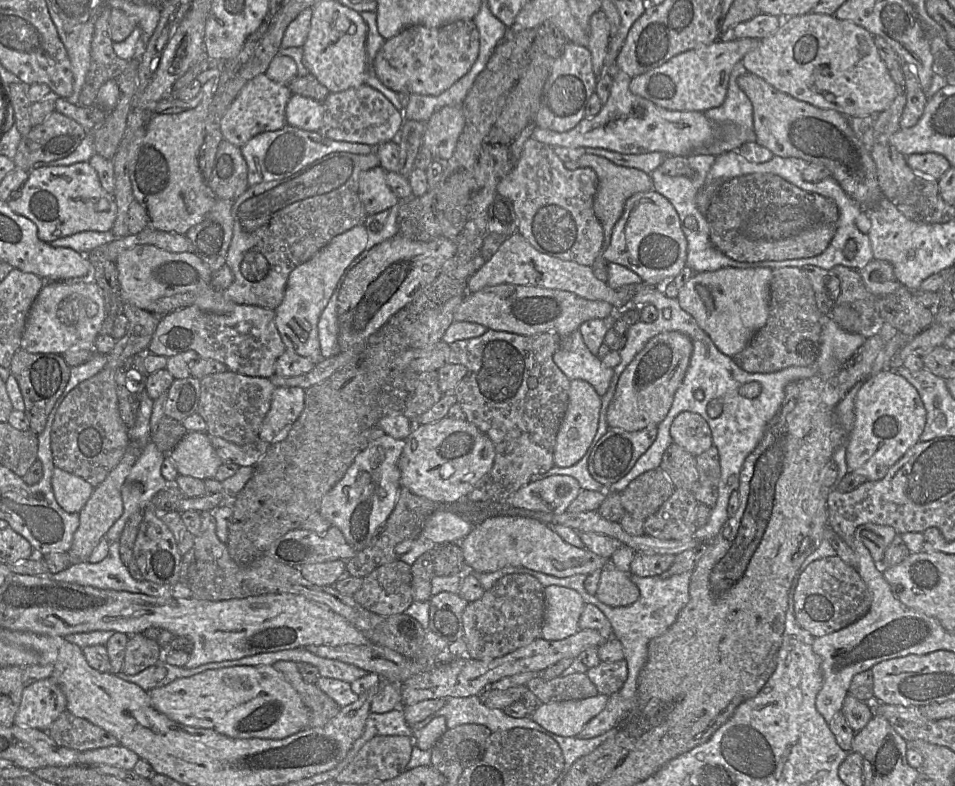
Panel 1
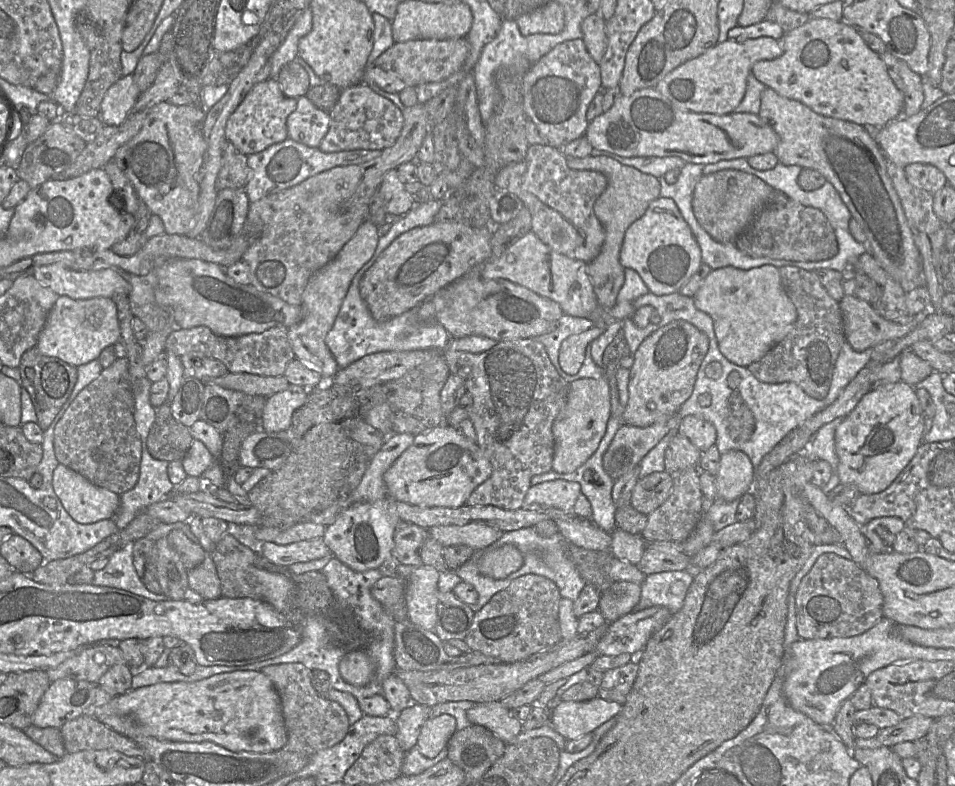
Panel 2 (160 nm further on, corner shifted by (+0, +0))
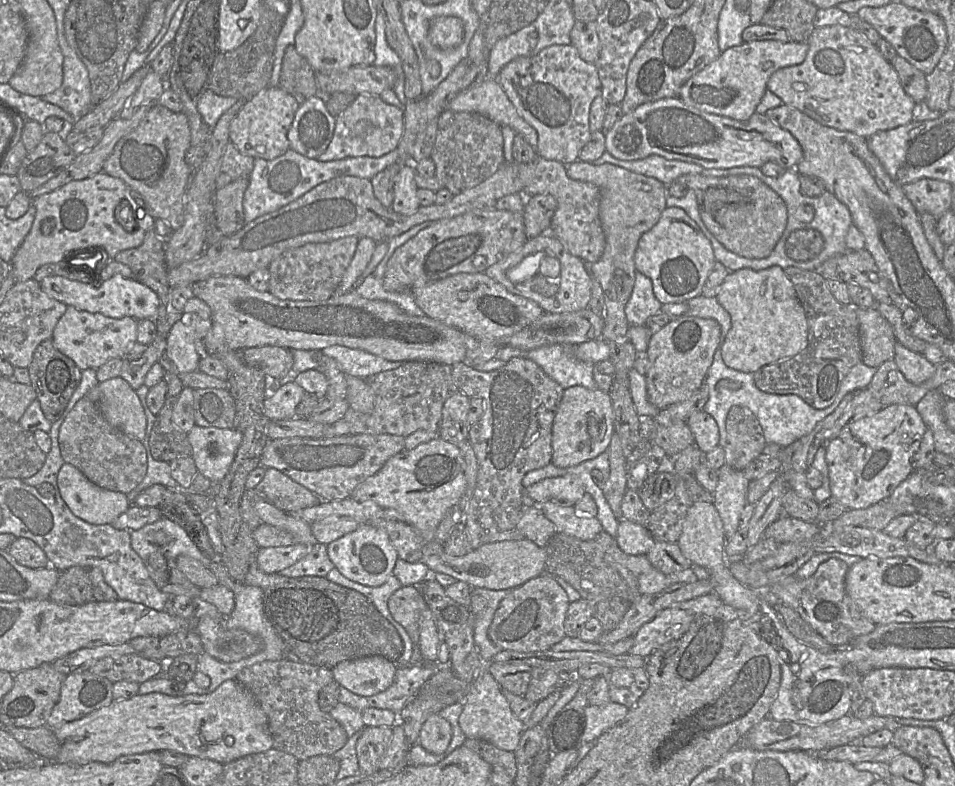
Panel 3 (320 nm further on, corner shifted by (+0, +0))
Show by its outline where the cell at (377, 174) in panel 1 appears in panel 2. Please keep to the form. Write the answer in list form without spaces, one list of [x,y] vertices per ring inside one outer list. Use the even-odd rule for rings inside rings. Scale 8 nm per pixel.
[[[392,169],[384,175],[377,192],[383,200],[387,216],[403,216],[414,205],[404,189],[404,183],[399,179],[396,169]]]

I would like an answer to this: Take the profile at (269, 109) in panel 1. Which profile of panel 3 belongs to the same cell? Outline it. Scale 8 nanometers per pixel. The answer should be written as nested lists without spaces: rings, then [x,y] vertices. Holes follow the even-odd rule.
[[[269,86],[248,100],[230,123],[229,139],[244,155],[272,160],[289,148],[288,130],[300,102],[280,86]]]

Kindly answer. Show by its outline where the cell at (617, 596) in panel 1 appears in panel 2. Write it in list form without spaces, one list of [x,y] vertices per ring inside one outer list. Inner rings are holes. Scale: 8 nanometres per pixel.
[[[613,581],[611,586],[601,592],[597,611],[612,623],[636,611],[641,599],[640,584],[628,581]]]

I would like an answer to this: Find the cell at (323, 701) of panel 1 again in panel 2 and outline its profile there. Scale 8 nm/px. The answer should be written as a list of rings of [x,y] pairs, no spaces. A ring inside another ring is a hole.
[[[281,663],[261,670],[273,683],[279,698],[287,742],[283,748],[304,755],[330,748],[341,742],[350,726],[344,708],[337,702],[321,696],[311,682],[312,670],[302,663]]]

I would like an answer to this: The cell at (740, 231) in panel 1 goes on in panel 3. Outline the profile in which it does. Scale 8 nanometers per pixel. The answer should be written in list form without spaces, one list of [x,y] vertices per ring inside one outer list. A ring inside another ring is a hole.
[[[799,229],[790,232],[785,244],[787,257],[796,261],[815,258],[824,247],[821,233],[815,229]]]

